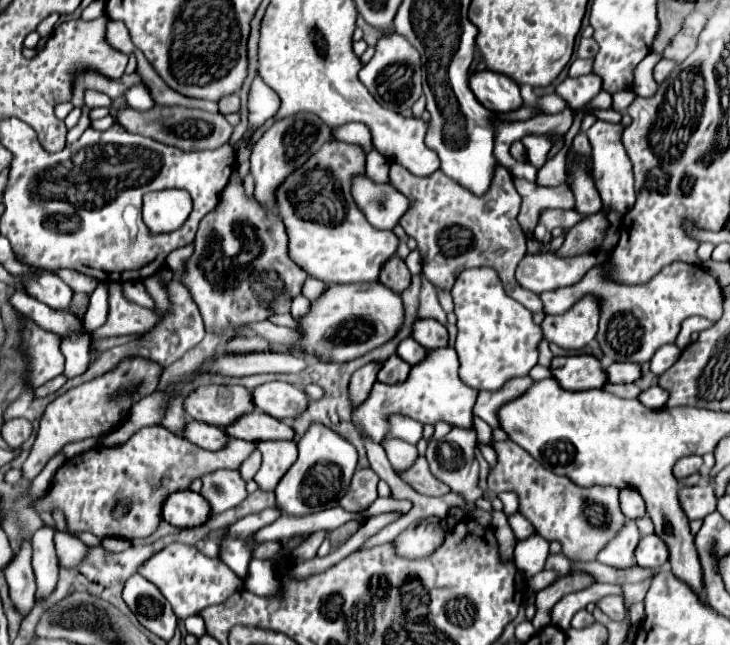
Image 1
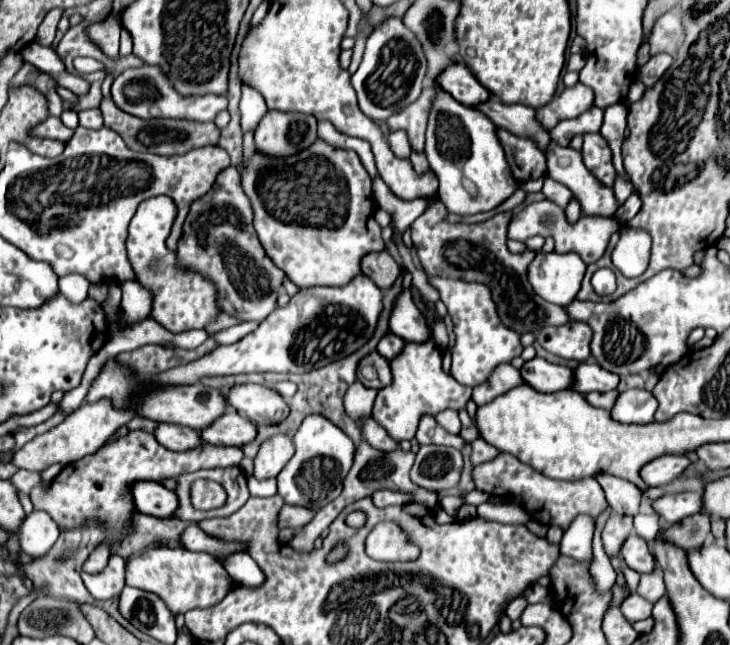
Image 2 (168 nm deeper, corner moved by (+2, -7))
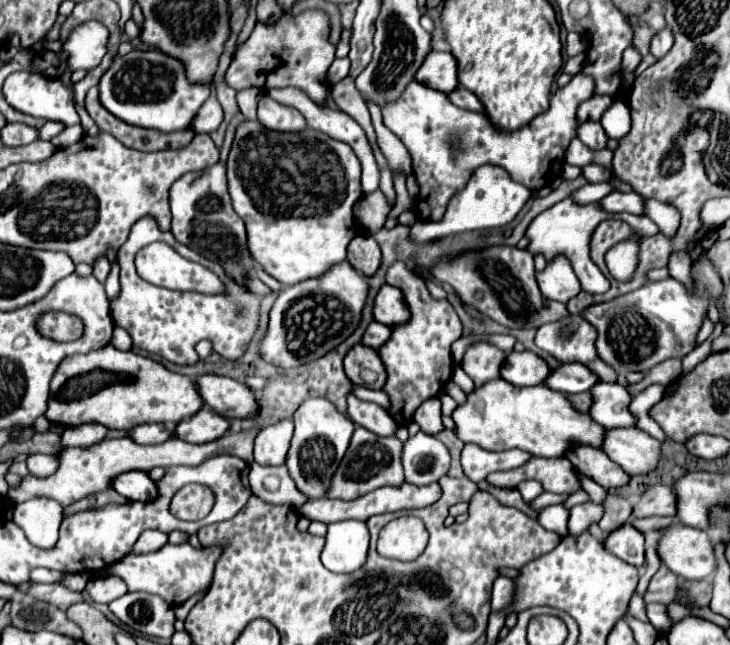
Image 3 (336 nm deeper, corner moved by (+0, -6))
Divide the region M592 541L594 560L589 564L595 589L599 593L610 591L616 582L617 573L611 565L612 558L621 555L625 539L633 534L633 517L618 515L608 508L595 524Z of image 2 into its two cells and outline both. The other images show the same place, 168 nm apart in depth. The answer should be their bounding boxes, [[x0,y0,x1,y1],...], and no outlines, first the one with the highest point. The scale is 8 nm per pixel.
[[589,508,617,593],[601,512,633,560]]

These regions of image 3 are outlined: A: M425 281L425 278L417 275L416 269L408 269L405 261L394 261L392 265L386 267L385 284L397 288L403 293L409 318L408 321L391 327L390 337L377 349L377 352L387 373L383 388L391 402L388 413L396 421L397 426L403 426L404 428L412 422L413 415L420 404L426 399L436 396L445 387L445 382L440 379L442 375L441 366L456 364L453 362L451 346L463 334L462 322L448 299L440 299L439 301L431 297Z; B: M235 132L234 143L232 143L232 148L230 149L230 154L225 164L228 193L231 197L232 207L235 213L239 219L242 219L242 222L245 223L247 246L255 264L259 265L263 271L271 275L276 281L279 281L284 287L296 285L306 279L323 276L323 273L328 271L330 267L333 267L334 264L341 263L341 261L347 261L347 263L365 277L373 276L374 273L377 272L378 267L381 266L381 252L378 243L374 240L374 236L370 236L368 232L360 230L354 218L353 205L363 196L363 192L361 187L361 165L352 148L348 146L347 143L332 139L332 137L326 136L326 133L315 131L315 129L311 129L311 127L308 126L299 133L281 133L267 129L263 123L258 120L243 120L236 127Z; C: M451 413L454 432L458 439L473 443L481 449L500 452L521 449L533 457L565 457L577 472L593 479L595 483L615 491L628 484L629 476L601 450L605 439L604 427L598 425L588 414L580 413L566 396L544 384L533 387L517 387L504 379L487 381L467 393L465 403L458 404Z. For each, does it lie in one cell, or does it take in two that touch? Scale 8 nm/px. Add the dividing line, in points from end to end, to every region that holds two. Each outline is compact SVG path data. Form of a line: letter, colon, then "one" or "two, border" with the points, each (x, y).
A: one
B: two, border (360, 230), (347, 244), (346, 260)
C: two, border (600, 448), (582, 443), (573, 445), (564, 454), (565, 456)

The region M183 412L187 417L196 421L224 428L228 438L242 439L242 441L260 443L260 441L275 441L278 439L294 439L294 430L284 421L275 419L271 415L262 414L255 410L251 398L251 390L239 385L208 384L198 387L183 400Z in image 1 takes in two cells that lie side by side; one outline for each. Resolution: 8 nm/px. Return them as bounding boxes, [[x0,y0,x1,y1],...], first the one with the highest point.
[[183,385,254,428],[224,410,294,444]]

